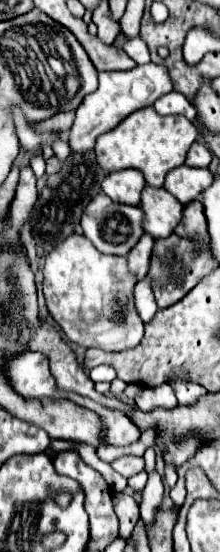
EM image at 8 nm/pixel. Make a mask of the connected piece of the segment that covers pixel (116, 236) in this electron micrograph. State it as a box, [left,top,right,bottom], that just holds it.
[82,192,144,256]

